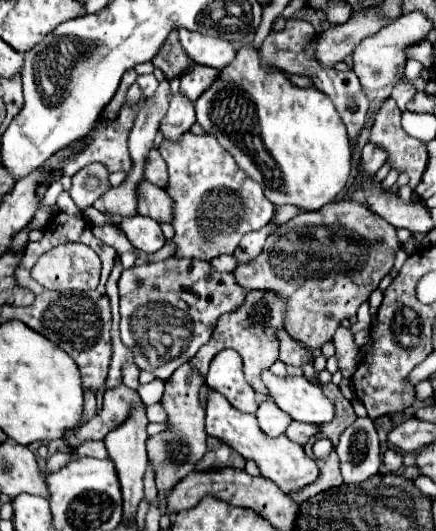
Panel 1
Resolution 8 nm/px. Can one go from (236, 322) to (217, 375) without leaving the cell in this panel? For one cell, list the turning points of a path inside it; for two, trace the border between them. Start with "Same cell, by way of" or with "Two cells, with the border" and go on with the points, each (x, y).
Two cells, with the border (205, 375), (208, 373), (208, 367), (212, 358), (218, 352), (229, 348), (240, 354), (243, 360), (245, 379)

